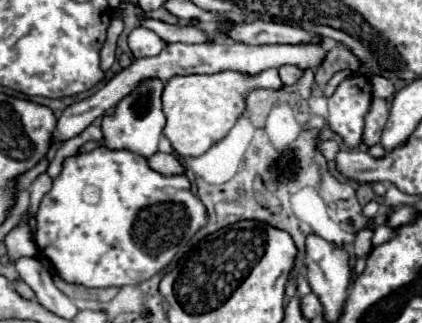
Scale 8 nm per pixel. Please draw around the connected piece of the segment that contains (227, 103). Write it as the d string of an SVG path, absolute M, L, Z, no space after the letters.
M276 68L264 70L256 76L244 76L242 72L216 72L216 74L188 74L188 76L172 76L164 88L162 104L166 114L164 136L172 142L174 150L180 156L200 156L212 144L220 142L236 124L238 116L234 116L234 106L244 108L244 100L248 90L252 88L270 88L282 90L282 80Z

